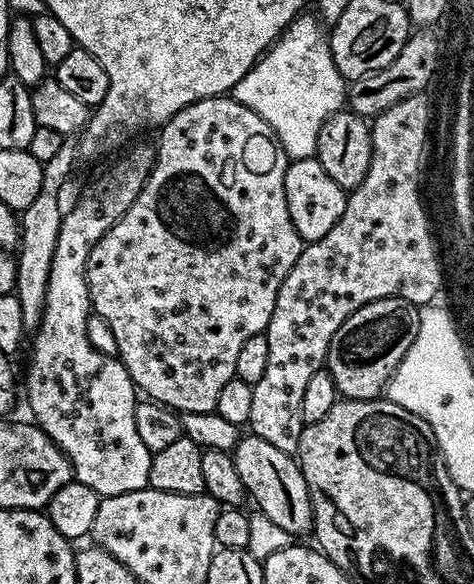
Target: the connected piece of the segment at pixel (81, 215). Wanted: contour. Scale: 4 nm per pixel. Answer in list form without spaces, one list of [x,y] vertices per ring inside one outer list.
[[[138,140],[134,149],[126,148],[120,154],[121,158],[110,167],[106,173],[101,173],[85,190],[81,193],[81,198],[74,203],[73,206],[64,210],[62,225],[59,227],[59,237],[56,240],[54,257],[51,259],[50,275],[46,285],[45,309],[42,311],[41,325],[38,326],[36,332],[32,334],[33,346],[29,349],[29,366],[25,369],[25,397],[29,400],[29,409],[33,412],[32,420],[43,430],[53,442],[63,451],[63,455],[69,461],[69,466],[73,469],[75,480],[79,483],[87,483],[87,487],[91,487],[91,491],[95,491],[103,497],[111,495],[127,495],[127,491],[139,491],[140,489],[149,488],[149,476],[151,475],[151,459],[153,453],[149,451],[146,444],[143,443],[142,437],[139,436],[139,430],[135,427],[135,407],[139,400],[139,390],[134,385],[131,375],[125,370],[125,365],[116,356],[108,357],[105,353],[100,353],[93,346],[93,341],[89,338],[89,317],[91,318],[91,306],[89,303],[89,284],[85,278],[85,260],[91,255],[91,251],[95,247],[95,243],[99,243],[99,239],[103,239],[103,235],[120,219],[126,211],[131,207],[131,203],[135,203],[135,199],[139,195],[139,191],[143,191],[143,187],[147,183],[147,179],[153,170],[153,164],[157,162],[157,146],[156,144]]]

